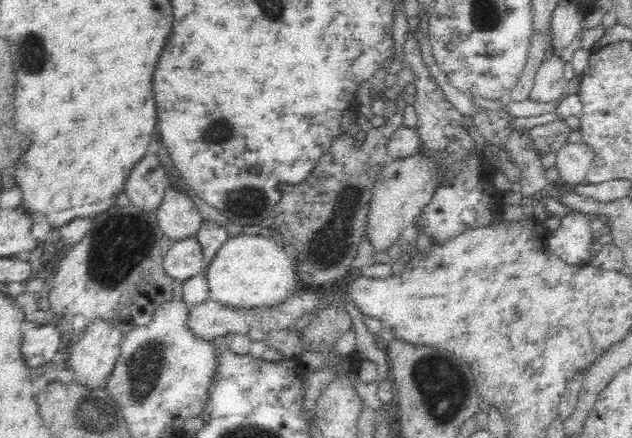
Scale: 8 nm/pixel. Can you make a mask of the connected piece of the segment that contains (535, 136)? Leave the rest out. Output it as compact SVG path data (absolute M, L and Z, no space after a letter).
M558 119L530 128L529 142L539 156L548 154L548 152L556 153L561 146L567 143L570 132L571 128L568 127L565 120Z

